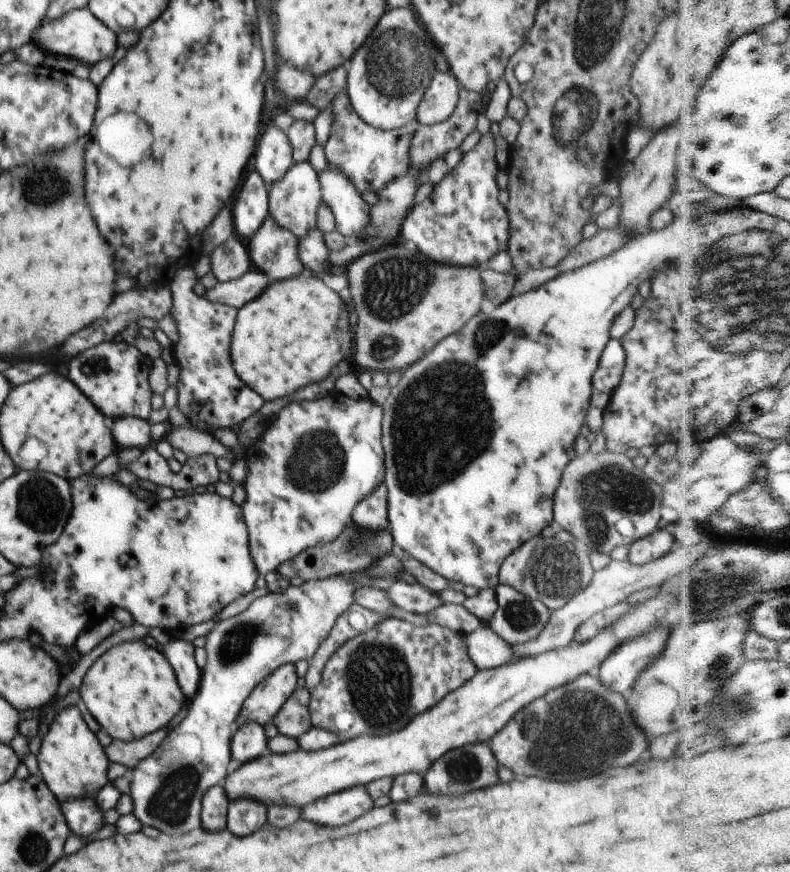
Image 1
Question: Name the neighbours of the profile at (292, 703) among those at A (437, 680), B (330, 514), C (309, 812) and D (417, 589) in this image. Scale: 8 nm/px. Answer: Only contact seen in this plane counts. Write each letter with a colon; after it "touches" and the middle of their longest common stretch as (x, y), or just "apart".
A: touches (308, 710)
B: apart
C: apart
D: apart

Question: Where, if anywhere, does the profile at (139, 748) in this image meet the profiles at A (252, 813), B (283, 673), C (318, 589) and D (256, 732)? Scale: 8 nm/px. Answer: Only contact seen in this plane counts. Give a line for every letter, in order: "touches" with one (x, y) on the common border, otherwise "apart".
A: apart
B: apart
C: touches (153, 751)
D: apart

